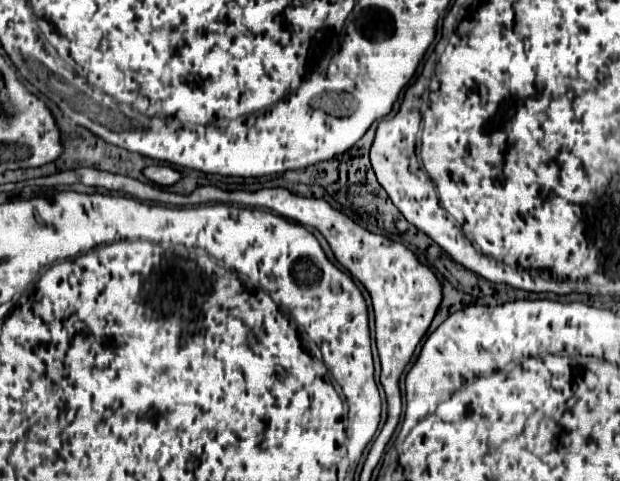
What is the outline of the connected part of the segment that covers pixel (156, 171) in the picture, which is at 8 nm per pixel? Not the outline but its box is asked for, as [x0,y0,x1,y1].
[142,165,180,187]

